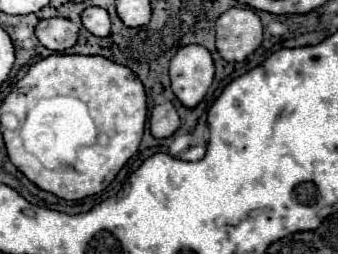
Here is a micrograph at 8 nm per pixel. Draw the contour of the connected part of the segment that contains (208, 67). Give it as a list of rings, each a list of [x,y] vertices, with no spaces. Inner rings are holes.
[[[197,44],[181,48],[181,52],[173,56],[169,66],[169,78],[173,80],[173,94],[187,108],[193,108],[203,100],[207,88],[213,82],[213,74],[215,68],[209,50]]]

